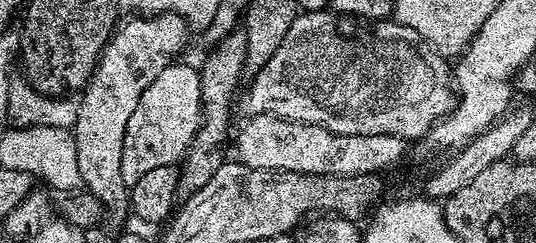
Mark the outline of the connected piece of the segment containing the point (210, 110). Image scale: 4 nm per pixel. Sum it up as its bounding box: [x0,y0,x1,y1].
[178,29,247,199]

